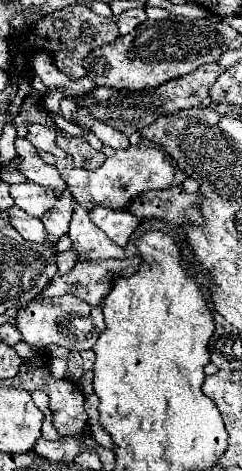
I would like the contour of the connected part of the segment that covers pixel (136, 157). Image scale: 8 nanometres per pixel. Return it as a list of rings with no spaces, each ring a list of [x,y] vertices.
[[[29,125],[29,133],[27,133],[27,141],[31,141],[31,145],[35,149],[41,151],[49,151],[51,155],[57,157],[57,169],[63,177],[63,181],[71,187],[73,197],[79,201],[79,205],[83,209],[91,209],[91,205],[105,205],[109,209],[121,209],[125,207],[131,199],[135,199],[135,195],[141,195],[143,191],[149,189],[163,189],[163,187],[171,187],[171,185],[181,185],[187,175],[183,175],[183,171],[179,171],[179,167],[175,167],[175,163],[171,163],[171,155],[157,143],[151,143],[149,139],[141,139],[141,143],[137,145],[129,145],[127,149],[113,149],[103,145],[103,153],[107,155],[107,161],[95,169],[95,171],[87,171],[87,169],[77,169],[73,167],[73,163],[65,163],[67,161],[67,153],[61,151],[55,143],[57,131],[61,131],[59,127],[51,129],[51,125]]]

